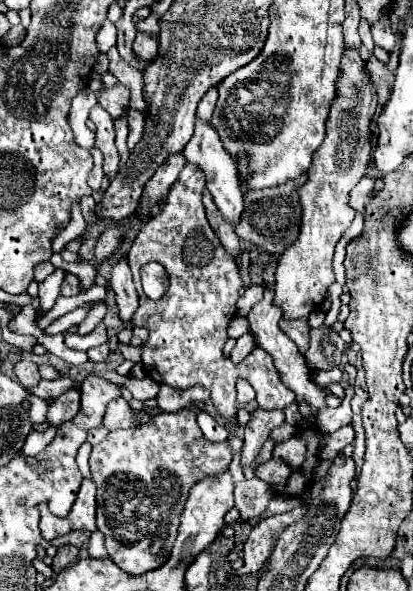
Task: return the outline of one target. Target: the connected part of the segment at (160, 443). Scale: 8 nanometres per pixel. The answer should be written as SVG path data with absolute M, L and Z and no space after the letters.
M192 411L158 413L142 427L128 431L110 431L102 443L94 445L90 455L92 479L98 489L96 523L106 537L106 551L110 559L130 575L142 575L162 565L162 561L166 561L174 545L180 525L180 515L184 511L184 503L188 499L190 487L202 481L204 477L224 473L230 461L232 461L232 453L228 441L212 443L204 439L196 423L196 413Z

